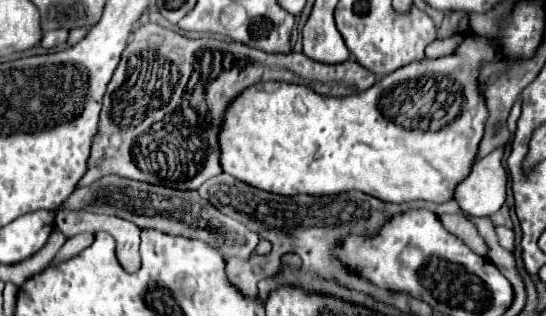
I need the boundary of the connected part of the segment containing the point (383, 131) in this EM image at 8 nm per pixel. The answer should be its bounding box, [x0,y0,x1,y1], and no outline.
[220,35,500,203]

